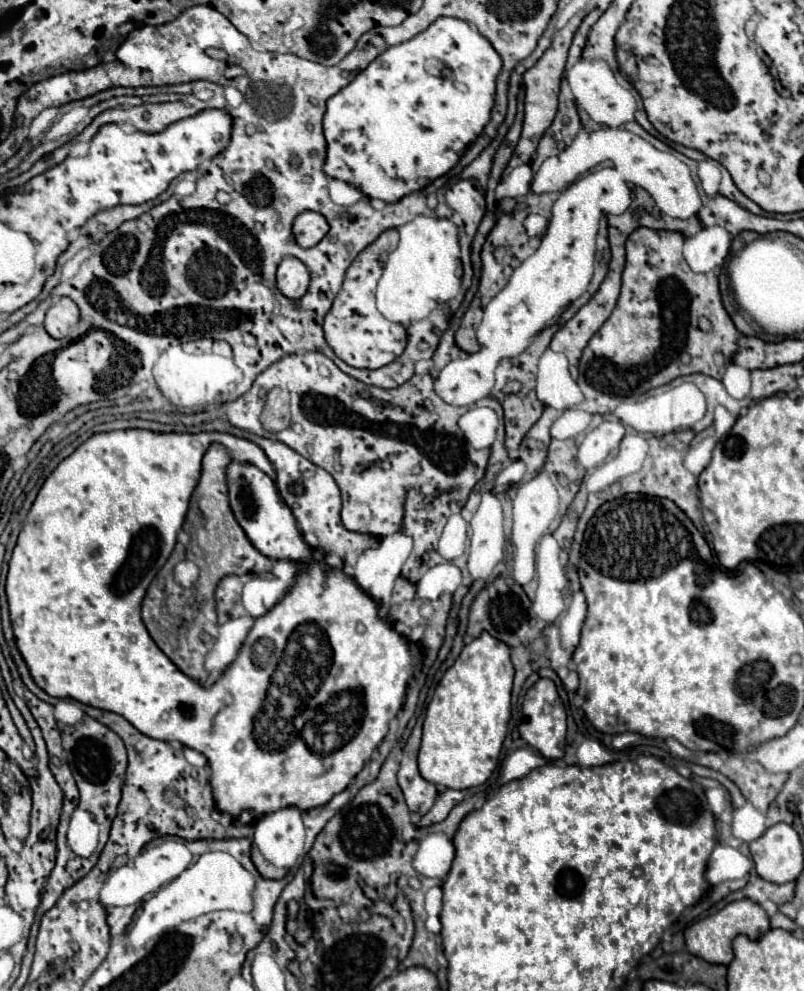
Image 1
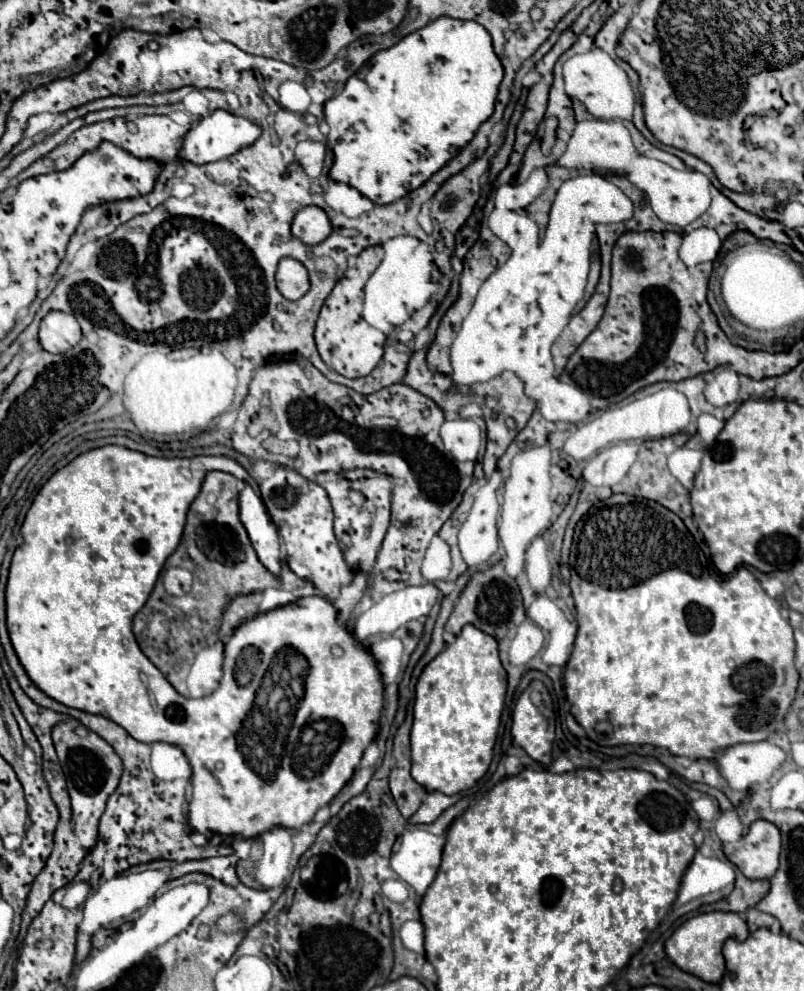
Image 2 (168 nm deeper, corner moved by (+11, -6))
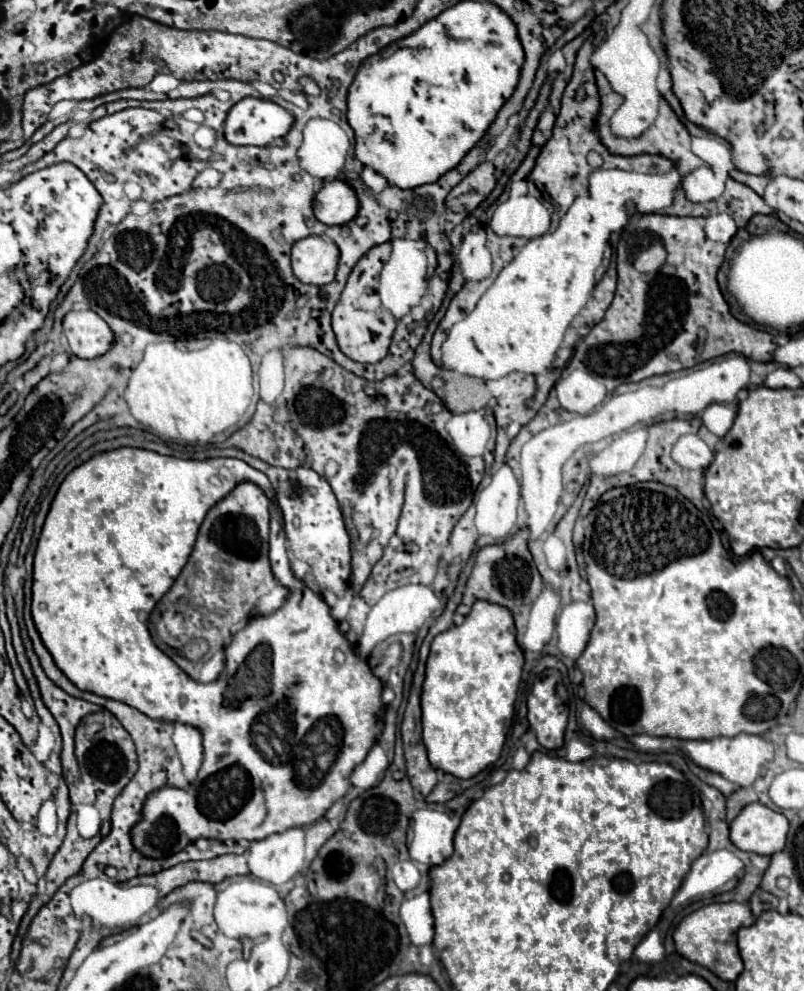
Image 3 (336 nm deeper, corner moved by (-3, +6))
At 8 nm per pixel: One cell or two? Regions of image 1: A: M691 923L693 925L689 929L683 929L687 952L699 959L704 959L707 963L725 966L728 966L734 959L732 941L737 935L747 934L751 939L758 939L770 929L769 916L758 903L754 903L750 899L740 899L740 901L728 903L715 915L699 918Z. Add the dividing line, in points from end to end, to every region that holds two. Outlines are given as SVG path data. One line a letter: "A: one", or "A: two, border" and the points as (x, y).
A: one

